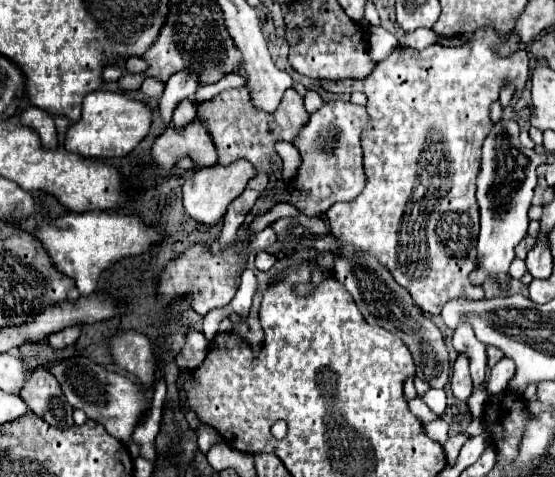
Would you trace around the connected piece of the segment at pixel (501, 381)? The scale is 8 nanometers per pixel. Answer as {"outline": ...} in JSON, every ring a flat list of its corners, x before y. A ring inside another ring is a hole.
{"outline":[[502,358,492,370,490,370,490,378,486,382,486,390,488,390,488,396,496,396,500,392,506,390,508,382,512,380,514,376,514,362,510,358]]}

